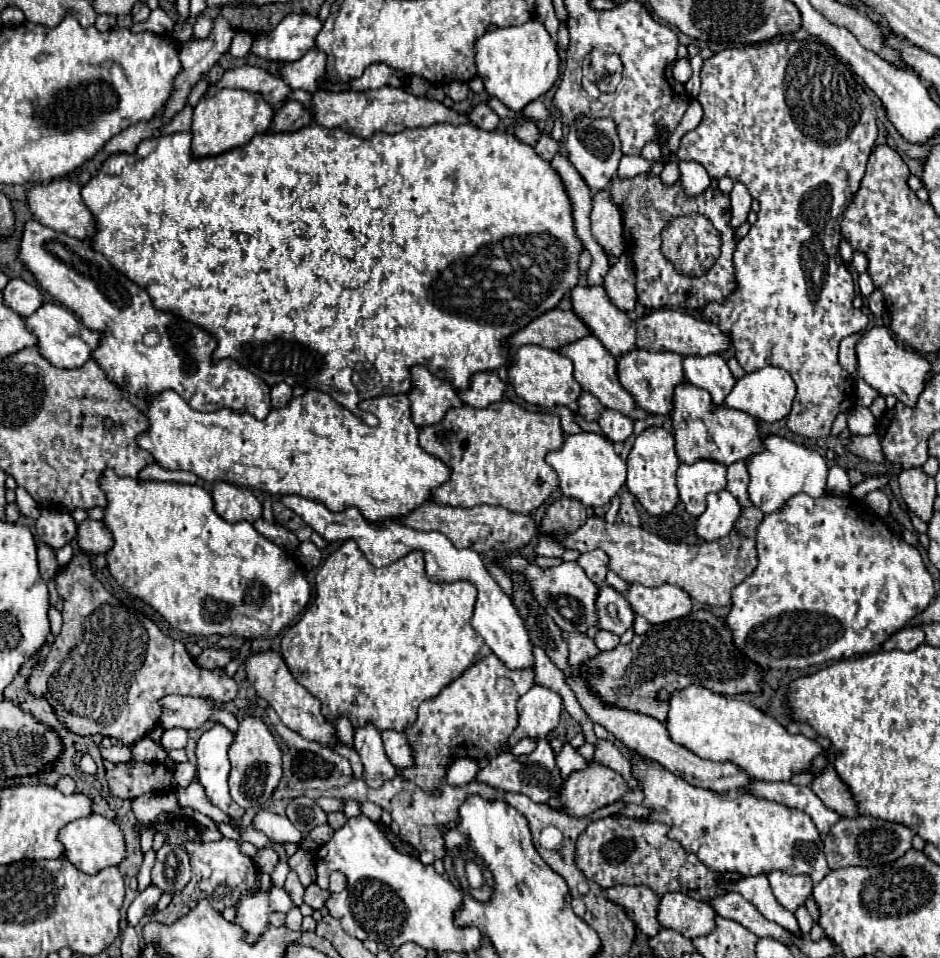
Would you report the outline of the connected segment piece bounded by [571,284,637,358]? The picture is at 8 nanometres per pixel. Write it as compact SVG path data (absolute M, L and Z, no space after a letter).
M575 286L571 292L571 302L573 302L573 312L591 328L593 336L597 336L601 340L601 344L615 356L619 358L619 354L627 354L627 350L635 350L635 338L637 338L637 324L619 308L615 308L603 286Z

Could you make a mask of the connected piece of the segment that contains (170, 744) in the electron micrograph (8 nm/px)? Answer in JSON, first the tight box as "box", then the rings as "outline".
{"box":[161,728,187,748],"outline":[[[183,728],[165,730],[163,736],[161,736],[161,744],[165,748],[185,748],[185,744],[187,744],[187,730],[183,730]]]}

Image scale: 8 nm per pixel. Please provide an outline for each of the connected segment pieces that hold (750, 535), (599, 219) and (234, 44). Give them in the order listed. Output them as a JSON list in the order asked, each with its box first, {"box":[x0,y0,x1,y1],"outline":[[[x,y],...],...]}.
[{"box":[561,506,765,606],"outline":[[[751,506],[741,508],[741,514],[733,526],[733,530],[711,542],[711,544],[673,544],[665,542],[653,534],[649,534],[643,528],[635,528],[623,522],[607,522],[599,516],[589,516],[583,526],[579,526],[575,532],[561,536],[563,546],[567,550],[579,550],[591,552],[591,550],[603,550],[609,556],[607,568],[613,570],[617,576],[621,576],[625,582],[641,582],[643,586],[661,586],[661,584],[675,584],[689,592],[689,596],[701,604],[707,606],[731,606],[731,590],[755,570],[759,564],[759,558],[755,554],[755,530],[759,528],[759,522],[763,522],[765,514]]]},{"box":[591,192,623,258],"outline":[[[607,192],[593,198],[591,232],[607,256],[619,258],[623,254],[623,222],[619,208],[609,200]]]},{"box":[229,32,251,58],"outline":[[[237,32],[235,38],[231,40],[231,46],[229,46],[229,54],[233,58],[245,58],[247,54],[251,52],[251,34],[243,34],[243,32]]]}]

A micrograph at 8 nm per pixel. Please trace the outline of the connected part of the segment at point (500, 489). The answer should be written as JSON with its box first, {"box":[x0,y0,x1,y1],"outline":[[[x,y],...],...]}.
{"box":[419,400,565,514],"outline":[[[511,400],[493,402],[487,408],[473,408],[473,406],[451,408],[439,426],[433,424],[421,428],[419,436],[419,444],[429,454],[441,458],[453,470],[449,482],[433,490],[431,500],[437,504],[461,506],[461,508],[489,504],[489,506],[503,506],[511,512],[531,514],[541,504],[545,504],[545,500],[549,500],[553,492],[559,490],[559,476],[555,474],[555,470],[551,470],[551,466],[547,466],[545,456],[551,450],[559,450],[559,446],[563,446],[563,438],[565,436],[561,430],[559,416],[547,412],[529,412]]]}

